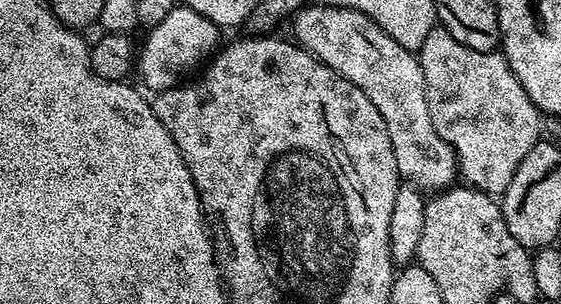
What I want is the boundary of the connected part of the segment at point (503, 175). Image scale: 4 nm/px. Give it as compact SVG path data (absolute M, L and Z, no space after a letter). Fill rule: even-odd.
M441 25L435 26L434 31L428 33L428 37L424 37L424 45L416 54L418 56L418 63L422 67L422 72L424 73L428 117L432 117L432 125L436 129L436 133L440 133L440 137L453 149L454 158L458 161L458 170L461 178L465 180L469 186L475 187L477 191L482 191L485 195L501 197L508 189L508 185L512 185L512 177L516 173L520 161L524 161L524 157L528 157L528 153L540 141L540 135L538 135L540 112L538 107L530 100L528 93L524 93L524 85L520 85L520 81L516 81L516 77L512 73L512 69L508 65L505 55L498 51L477 51L476 49L468 49L468 45L456 41L456 37L452 37L452 33L448 33L446 28Z

